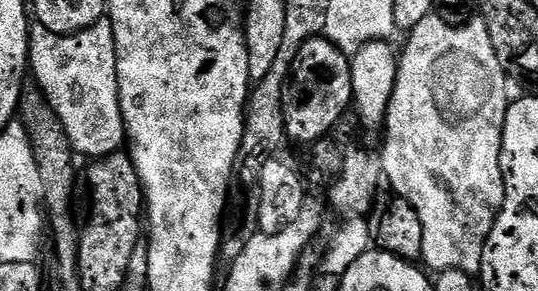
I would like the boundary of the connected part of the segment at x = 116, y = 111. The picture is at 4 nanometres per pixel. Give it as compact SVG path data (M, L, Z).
M99 19L92 27L84 31L75 31L72 35L56 35L41 23L33 22L28 36L28 58L30 75L36 78L35 86L44 95L46 102L53 107L58 121L66 131L66 137L72 143L77 156L112 157L116 150L126 143L124 118L120 112L120 94L118 93L118 73L116 72L116 42L112 20Z

